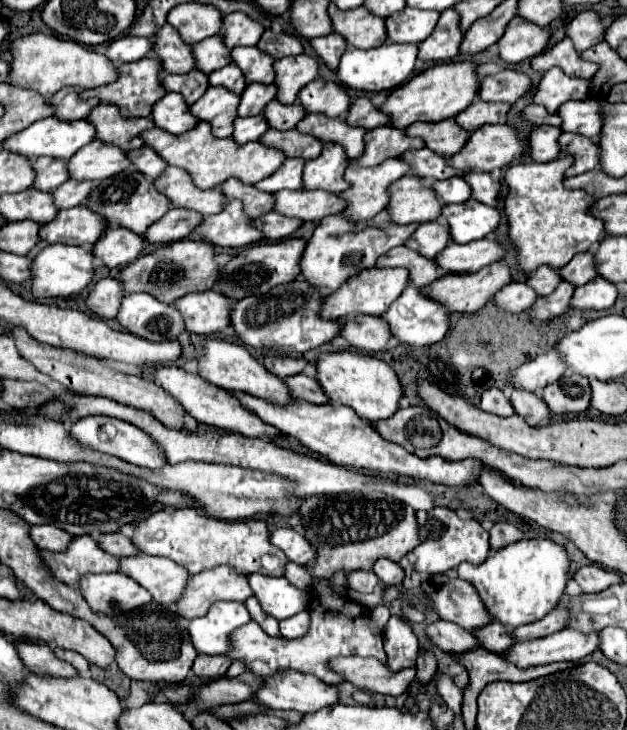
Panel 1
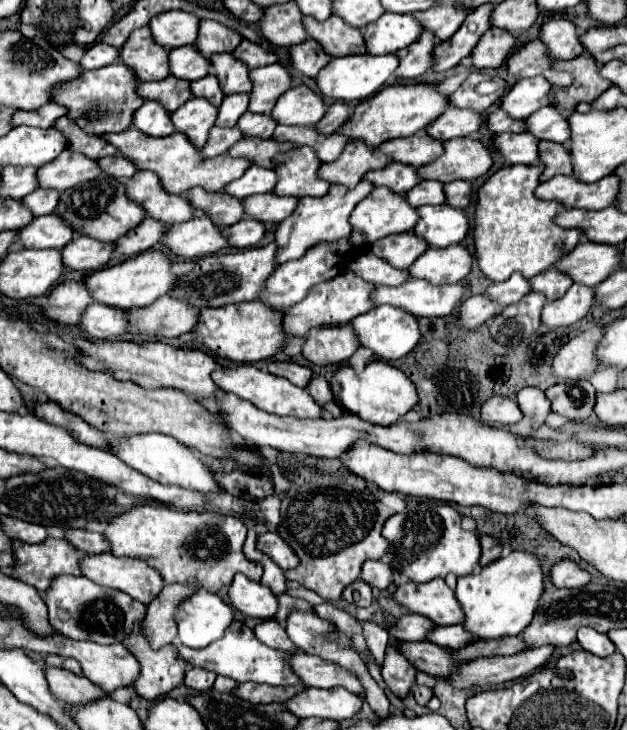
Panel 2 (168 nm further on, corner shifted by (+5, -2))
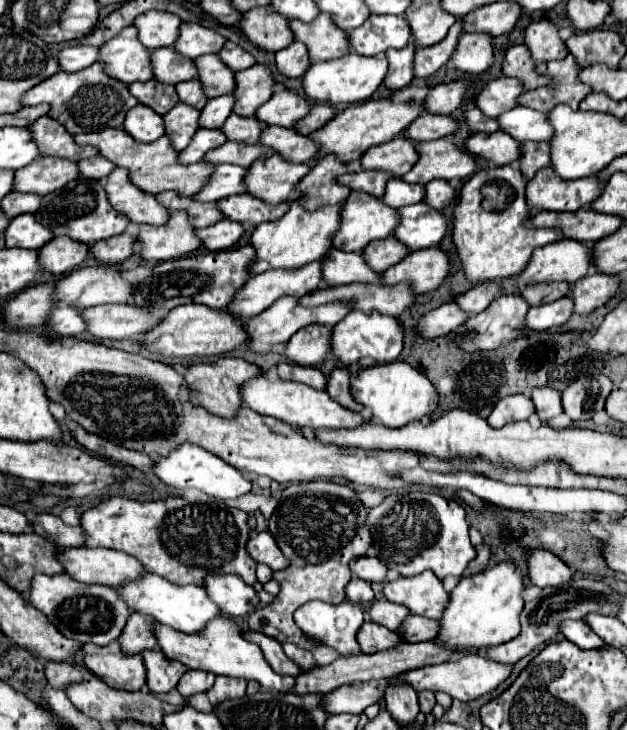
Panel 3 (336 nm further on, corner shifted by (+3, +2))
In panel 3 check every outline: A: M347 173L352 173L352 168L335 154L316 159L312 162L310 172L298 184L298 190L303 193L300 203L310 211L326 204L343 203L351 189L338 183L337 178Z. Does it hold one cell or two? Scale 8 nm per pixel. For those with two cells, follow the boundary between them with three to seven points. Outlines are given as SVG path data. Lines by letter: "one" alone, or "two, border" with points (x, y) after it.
A: one

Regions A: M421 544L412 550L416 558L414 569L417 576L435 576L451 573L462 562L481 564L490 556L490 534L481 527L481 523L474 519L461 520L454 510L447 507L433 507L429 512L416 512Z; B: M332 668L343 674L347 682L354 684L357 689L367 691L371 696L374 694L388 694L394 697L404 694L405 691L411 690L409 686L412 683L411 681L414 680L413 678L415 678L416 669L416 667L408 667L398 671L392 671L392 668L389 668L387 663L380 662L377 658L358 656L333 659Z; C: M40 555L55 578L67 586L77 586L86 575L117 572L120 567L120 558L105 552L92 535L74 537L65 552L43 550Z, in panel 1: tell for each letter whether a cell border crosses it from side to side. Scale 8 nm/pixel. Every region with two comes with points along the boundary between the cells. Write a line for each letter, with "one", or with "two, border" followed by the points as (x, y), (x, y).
A: one
B: one
C: one

